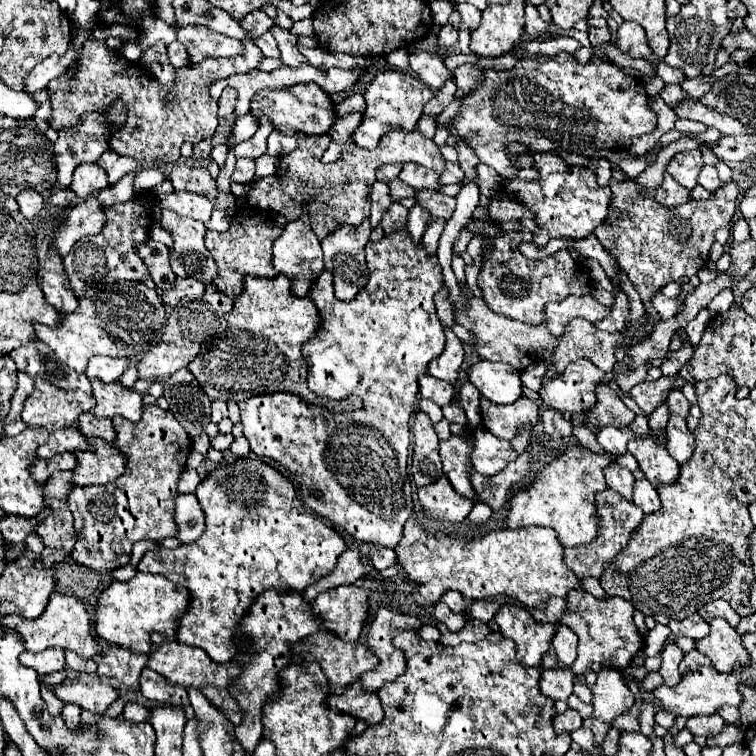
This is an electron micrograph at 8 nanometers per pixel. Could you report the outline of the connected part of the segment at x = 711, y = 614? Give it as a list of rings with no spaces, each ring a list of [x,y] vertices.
[[[722,599],[706,603],[698,613],[702,613],[702,617],[706,617],[708,621],[714,619],[714,617],[722,617],[722,619],[726,619],[728,623],[732,623],[732,627],[736,627],[736,623],[740,623],[740,619],[742,619],[742,617],[730,607],[730,603],[722,601]]]

